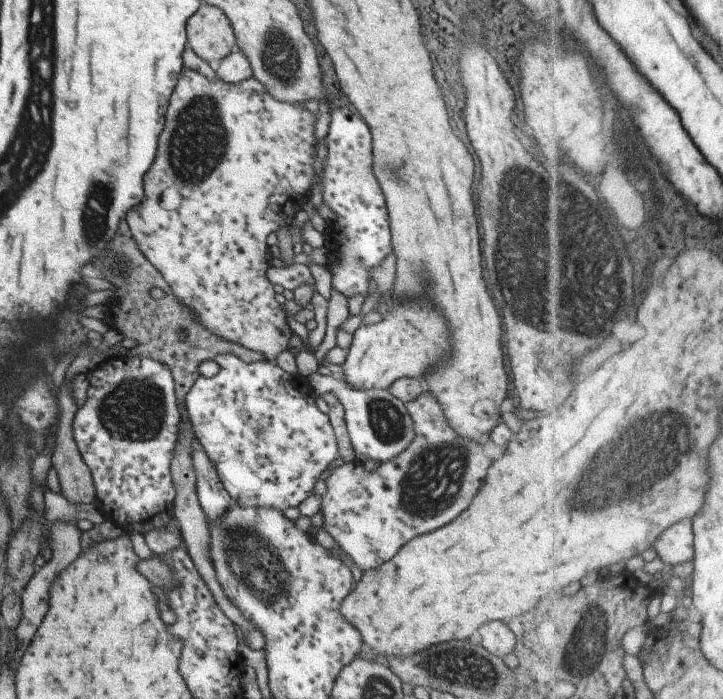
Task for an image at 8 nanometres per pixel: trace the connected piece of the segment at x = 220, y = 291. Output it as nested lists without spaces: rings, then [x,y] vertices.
[[[186,70],[182,72],[176,90],[170,98],[168,104],[168,114],[166,114],[166,126],[164,132],[160,134],[158,140],[158,156],[148,170],[144,178],[144,200],[126,216],[128,227],[132,232],[132,237],[138,249],[158,273],[166,280],[166,284],[172,288],[172,294],[180,304],[190,308],[194,316],[198,316],[198,322],[212,332],[214,336],[220,336],[226,342],[240,344],[248,350],[260,352],[266,361],[274,362],[278,354],[290,351],[290,338],[293,333],[286,320],[285,310],[275,299],[276,292],[272,282],[265,276],[265,272],[270,268],[270,254],[268,239],[270,232],[276,232],[280,226],[290,224],[295,217],[295,213],[301,210],[301,205],[308,201],[310,186],[314,180],[314,151],[317,150],[316,134],[314,126],[317,123],[317,116],[314,116],[305,104],[290,104],[290,102],[280,102],[268,94],[264,84],[260,84],[256,78],[251,77],[238,84],[228,84],[220,78],[208,80],[196,70]]]

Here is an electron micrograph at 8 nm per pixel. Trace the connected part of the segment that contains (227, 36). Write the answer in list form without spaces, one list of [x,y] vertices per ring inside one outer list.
[[[202,4],[188,20],[188,46],[204,62],[226,59],[236,49],[236,36],[226,14],[210,4]]]

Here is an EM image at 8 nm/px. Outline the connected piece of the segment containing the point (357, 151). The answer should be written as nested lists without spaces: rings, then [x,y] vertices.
[[[331,107],[330,125],[324,141],[327,144],[328,155],[322,164],[322,199],[335,214],[336,220],[326,223],[324,235],[330,238],[336,245],[335,249],[329,249],[325,268],[332,275],[332,288],[344,294],[346,298],[355,295],[367,296],[369,281],[374,280],[371,269],[380,266],[382,260],[392,252],[390,246],[390,226],[388,226],[388,212],[384,204],[384,194],[372,174],[372,138],[368,124],[352,114],[348,108]]]

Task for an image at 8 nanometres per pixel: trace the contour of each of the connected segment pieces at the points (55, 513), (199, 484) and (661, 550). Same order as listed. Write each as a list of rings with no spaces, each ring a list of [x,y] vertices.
[[[50,489],[45,492],[44,498],[44,518],[50,524],[70,522],[70,520],[88,520],[93,525],[100,525],[108,519],[92,499],[84,503],[69,503],[66,498],[53,493]]]
[[[194,437],[192,440],[192,464],[196,470],[196,493],[204,515],[209,522],[218,520],[226,514],[235,502],[220,482],[214,464],[206,456],[202,444]]]
[[[692,521],[670,527],[654,545],[665,564],[678,566],[682,562],[695,560],[697,555],[695,524]]]

